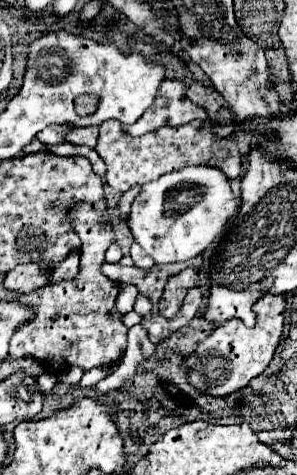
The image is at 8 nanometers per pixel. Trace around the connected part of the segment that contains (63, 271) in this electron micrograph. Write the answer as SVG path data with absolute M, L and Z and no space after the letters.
M80 249L74 253L70 253L70 257L66 257L66 261L62 261L56 269L54 269L54 277L50 281L58 281L62 277L74 277L80 271Z

